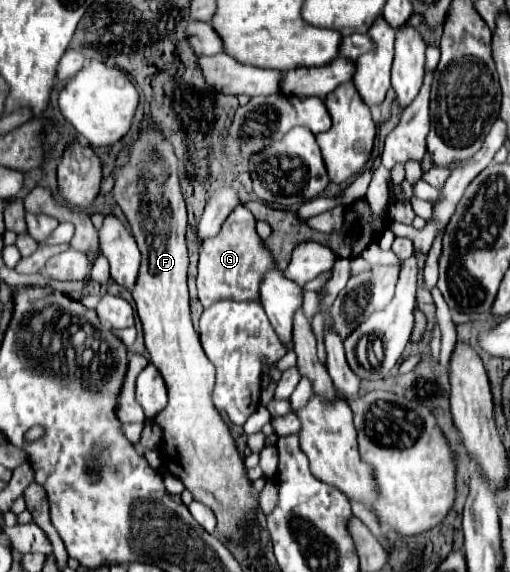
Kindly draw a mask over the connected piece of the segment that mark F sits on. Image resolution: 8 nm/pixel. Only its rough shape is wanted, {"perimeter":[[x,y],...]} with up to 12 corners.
{"perimeter":[[148,118],[110,196],[168,388],[162,460],[228,538],[258,496],[188,306],[178,158]]}

